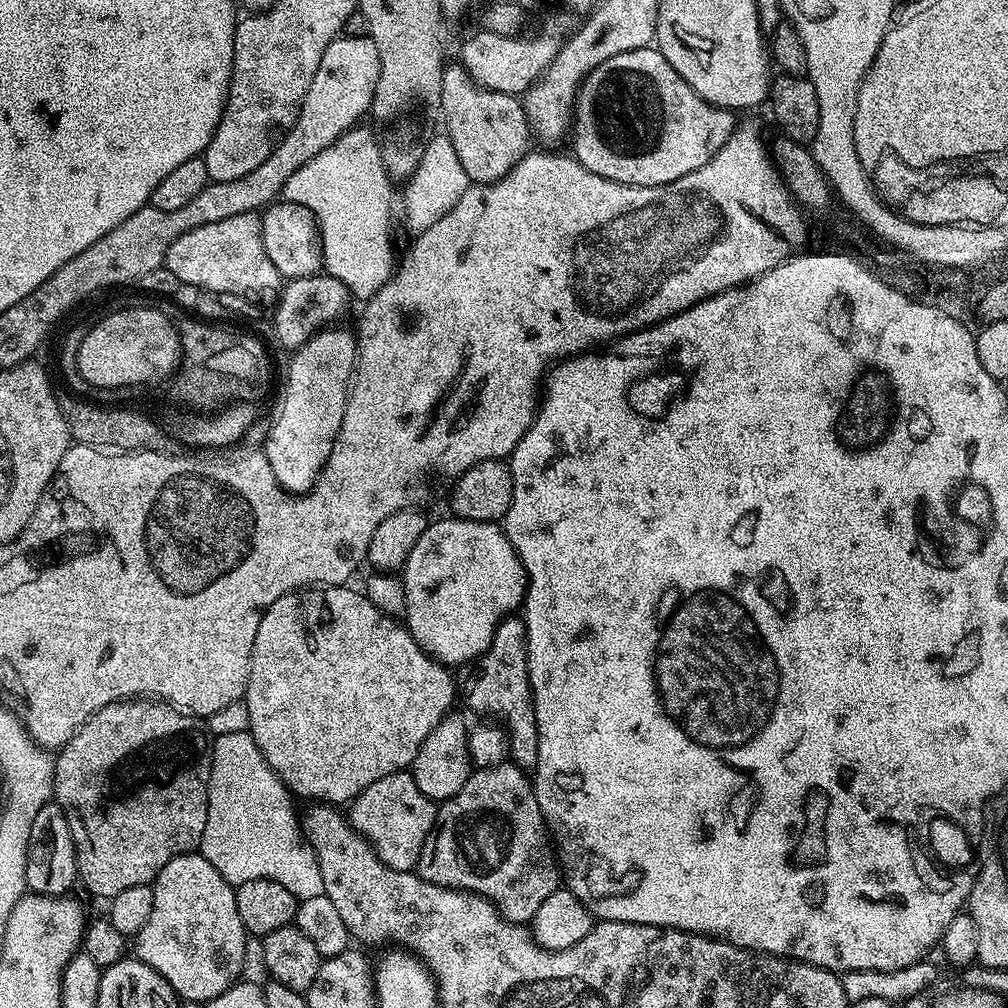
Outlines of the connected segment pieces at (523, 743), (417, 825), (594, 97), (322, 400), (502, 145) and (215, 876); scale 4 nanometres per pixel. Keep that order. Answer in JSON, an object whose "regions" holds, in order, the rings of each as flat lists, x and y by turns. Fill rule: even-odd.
{"regions":[[[519,615,509,616,496,627,490,646,467,672,468,677,458,684,458,692,461,697,464,695,465,706,480,716,489,716,492,719,489,721,499,725,506,737,506,752,511,763,535,765,538,758,538,730,528,677,528,631]],[[411,771,386,774,351,801,346,819,359,836,364,837,376,852,376,857,388,868,411,872,422,854,422,846,436,821,437,805,414,782]],[[649,46,614,54,614,58,602,62,580,85,574,109,574,158,586,170,614,182,634,186,669,184,690,174,690,170,698,170,698,166,706,166,722,150,738,123,737,117,732,116,735,115,729,109,703,100,680,77,678,70,666,62,659,48]],[[338,329,321,330,302,347,295,349,293,356,296,357,288,364,288,377,284,380,284,397,280,400,276,421,268,432,268,441,262,444,262,451,270,462,270,470,277,485,288,494,310,492,316,485,316,479,323,472,334,450,334,442,342,426,342,414,346,410,348,389,356,366,356,338,351,331,342,332]],[[459,62,449,63,442,74,442,102,440,103,443,131,450,138,454,146,454,154,468,175,469,181,478,184,492,184,501,180,516,163,529,151,530,129,528,119,524,114,524,105,513,93,491,92,488,88,481,88,473,83]],[[196,852,176,856,152,881,154,910,134,937,135,959,153,968,180,1000,207,1002,241,979,249,933,238,918,236,889]]]}

